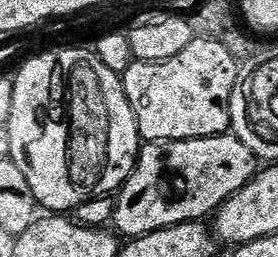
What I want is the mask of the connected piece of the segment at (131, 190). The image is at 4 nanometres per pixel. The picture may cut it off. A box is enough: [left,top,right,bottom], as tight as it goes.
[112,133,258,239]

